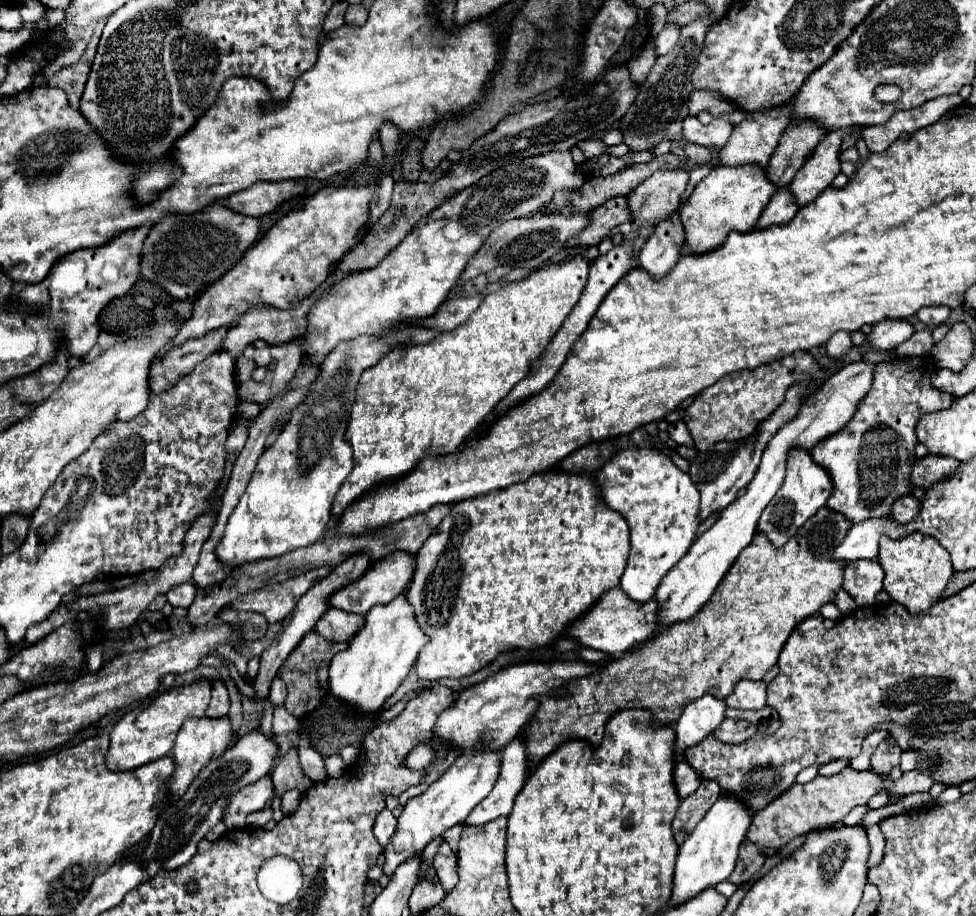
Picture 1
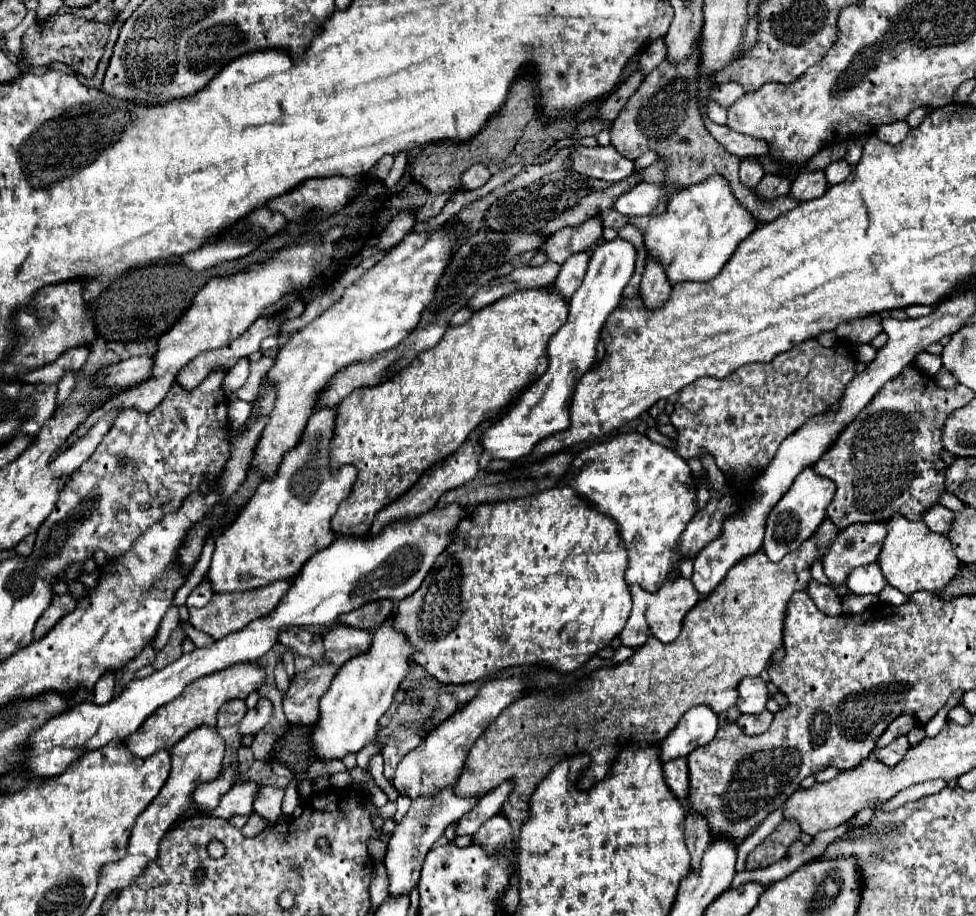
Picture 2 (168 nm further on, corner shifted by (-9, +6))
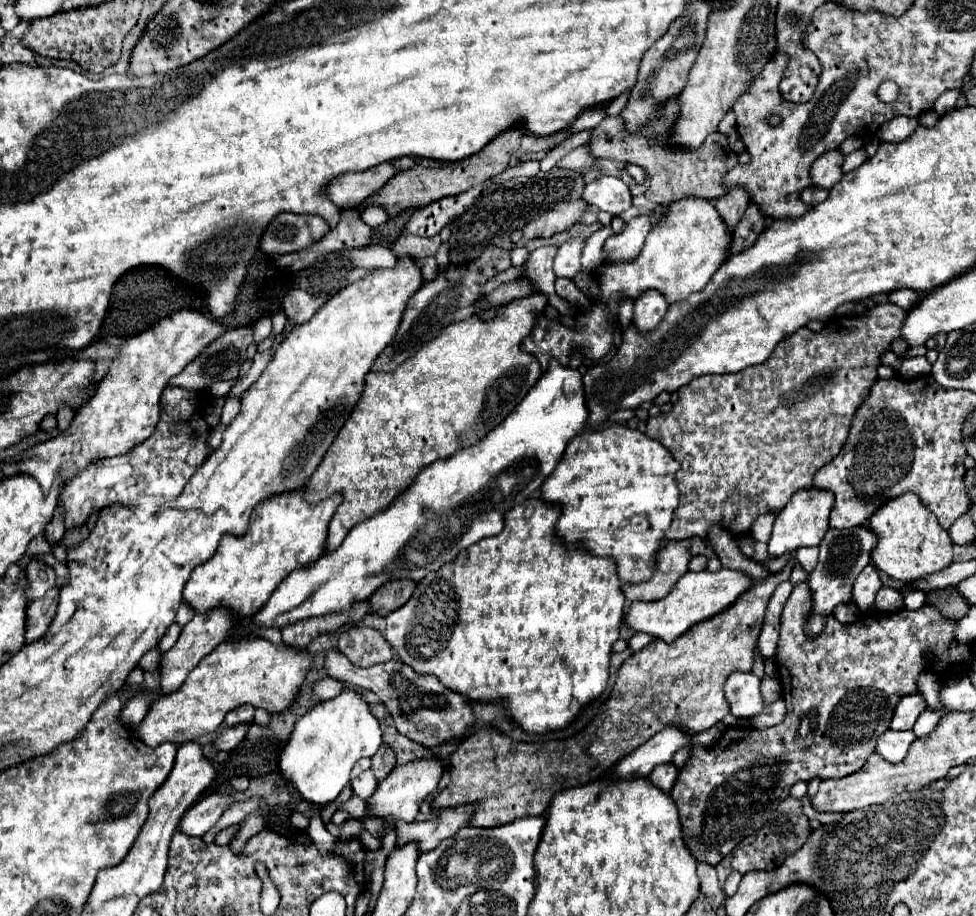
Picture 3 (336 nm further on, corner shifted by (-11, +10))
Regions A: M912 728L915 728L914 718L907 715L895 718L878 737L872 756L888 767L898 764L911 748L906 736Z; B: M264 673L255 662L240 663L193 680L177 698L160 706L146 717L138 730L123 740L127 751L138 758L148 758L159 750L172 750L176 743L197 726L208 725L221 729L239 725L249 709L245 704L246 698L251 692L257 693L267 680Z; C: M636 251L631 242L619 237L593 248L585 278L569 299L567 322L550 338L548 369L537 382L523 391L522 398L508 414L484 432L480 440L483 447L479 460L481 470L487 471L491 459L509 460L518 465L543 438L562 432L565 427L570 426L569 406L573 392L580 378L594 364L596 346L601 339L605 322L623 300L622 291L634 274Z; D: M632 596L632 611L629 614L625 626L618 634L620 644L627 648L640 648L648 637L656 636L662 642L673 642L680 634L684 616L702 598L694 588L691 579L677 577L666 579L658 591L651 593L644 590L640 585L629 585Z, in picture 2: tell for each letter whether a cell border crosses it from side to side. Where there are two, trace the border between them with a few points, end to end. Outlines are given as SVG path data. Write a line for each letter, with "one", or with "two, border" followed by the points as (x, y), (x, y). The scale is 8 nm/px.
A: two, border (905, 736), (899, 735), (886, 745), (879, 748), (876, 747)
B: two, border (245, 700), (233, 698), (226, 701), (216, 713), (215, 727)
C: one
D: one

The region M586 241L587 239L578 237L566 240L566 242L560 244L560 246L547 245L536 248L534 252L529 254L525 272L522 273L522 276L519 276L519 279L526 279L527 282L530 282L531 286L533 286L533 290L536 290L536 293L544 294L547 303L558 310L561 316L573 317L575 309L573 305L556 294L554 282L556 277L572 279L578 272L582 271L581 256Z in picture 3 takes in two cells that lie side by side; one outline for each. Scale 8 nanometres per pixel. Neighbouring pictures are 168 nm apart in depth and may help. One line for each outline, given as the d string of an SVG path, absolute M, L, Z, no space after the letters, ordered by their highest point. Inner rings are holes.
M572 238L557 246L554 257L553 271L557 277L574 278L582 271L581 256L587 239Z
M547 245L536 248L529 254L526 270L519 276L519 279L526 279L533 286L536 293L544 294L547 303L551 304L561 316L571 316L575 314L574 306L563 298L560 298L555 291L556 275L553 271L554 257L556 257L557 246Z

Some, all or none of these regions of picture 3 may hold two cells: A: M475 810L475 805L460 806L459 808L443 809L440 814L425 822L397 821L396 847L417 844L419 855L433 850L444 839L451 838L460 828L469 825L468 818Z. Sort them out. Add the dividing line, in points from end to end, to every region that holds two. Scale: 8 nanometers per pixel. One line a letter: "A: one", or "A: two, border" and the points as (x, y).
A: one

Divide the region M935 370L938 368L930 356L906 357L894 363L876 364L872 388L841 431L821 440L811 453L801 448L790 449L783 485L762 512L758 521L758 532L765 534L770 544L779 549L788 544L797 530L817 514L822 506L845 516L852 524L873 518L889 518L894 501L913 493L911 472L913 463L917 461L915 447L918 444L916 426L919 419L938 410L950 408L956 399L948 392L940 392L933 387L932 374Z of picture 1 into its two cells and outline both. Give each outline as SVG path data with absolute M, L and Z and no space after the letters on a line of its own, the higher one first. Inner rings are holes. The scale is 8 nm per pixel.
M930 356L906 357L894 363L876 364L872 388L857 407L854 416L850 417L841 431L821 440L816 447L813 447L811 458L816 464L825 468L833 481L833 493L826 503L826 507L832 512L845 516L852 524L873 518L889 518L894 501L913 493L911 472L913 463L917 461L915 456L915 447L918 444L917 423L922 416L950 408L956 399L948 392L940 392L933 387L932 374L935 370L938 368Z
M790 449L783 485L762 512L758 521L758 532L765 534L775 548L779 549L785 546L805 522L817 514L822 506L826 506L831 493L833 493L833 481L825 468L816 464L807 450Z

